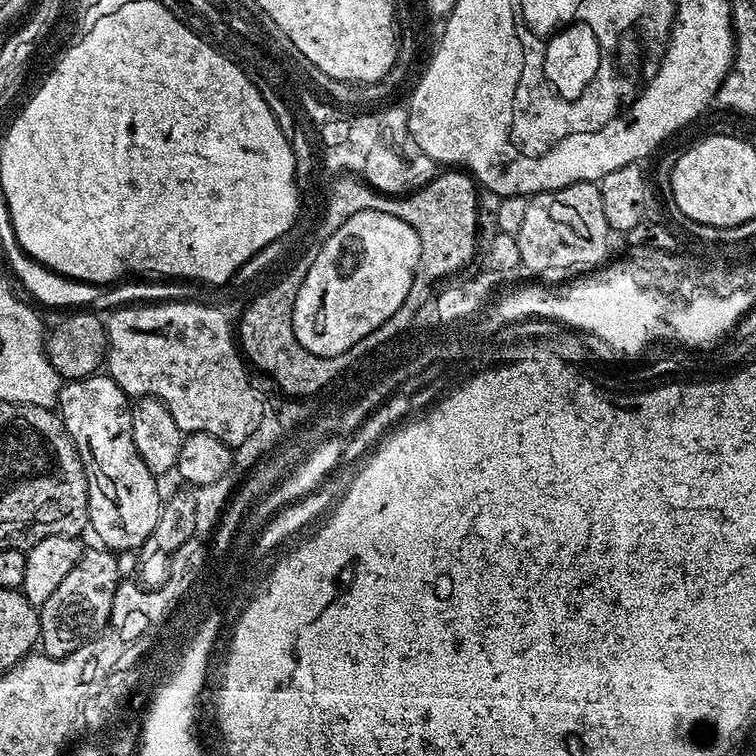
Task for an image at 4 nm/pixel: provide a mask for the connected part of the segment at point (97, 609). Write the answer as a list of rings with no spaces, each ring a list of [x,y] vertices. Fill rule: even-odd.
[[[103,546],[95,547],[85,547],[74,570],[70,570],[70,574],[66,574],[66,578],[62,578],[62,582],[54,589],[54,594],[50,594],[50,598],[39,605],[38,644],[43,655],[49,658],[66,658],[74,654],[108,626],[115,606],[115,591],[121,584],[122,575],[116,561],[117,553]]]

